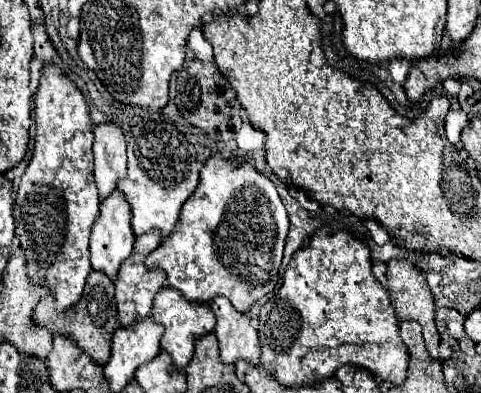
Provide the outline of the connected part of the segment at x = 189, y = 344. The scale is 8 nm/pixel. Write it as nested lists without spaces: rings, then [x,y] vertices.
[[[169,287],[161,289],[161,293],[157,293],[153,311],[151,311],[151,319],[165,327],[165,333],[161,337],[161,351],[171,355],[175,371],[181,371],[187,367],[187,363],[191,361],[193,351],[195,351],[195,341],[199,337],[211,333],[215,327],[213,311],[207,305],[193,305],[193,303],[185,301],[183,295],[179,295],[175,289],[169,289]]]

